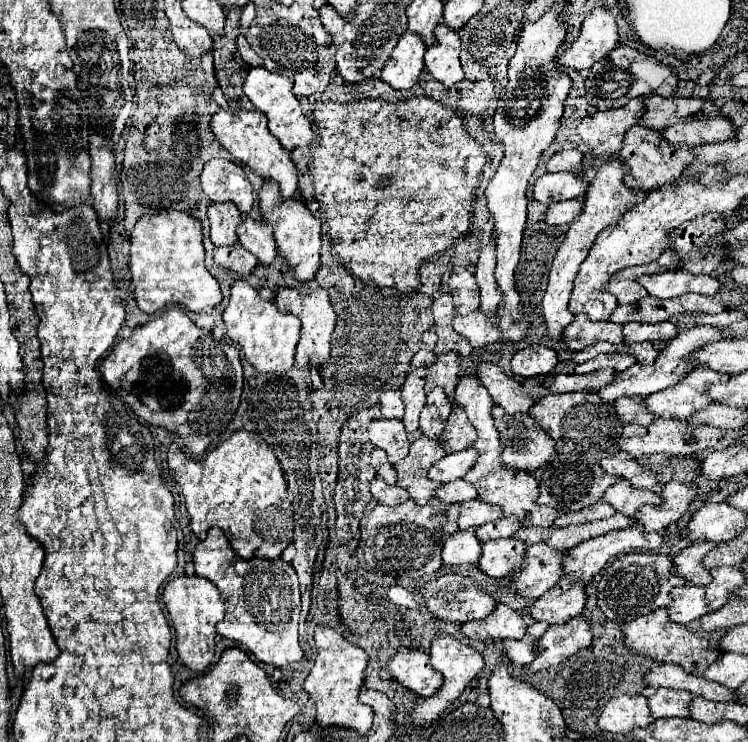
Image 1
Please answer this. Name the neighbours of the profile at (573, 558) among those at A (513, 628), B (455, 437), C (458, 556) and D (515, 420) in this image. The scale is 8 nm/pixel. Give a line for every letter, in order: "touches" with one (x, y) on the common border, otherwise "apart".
A: apart
B: apart
C: apart
D: apart

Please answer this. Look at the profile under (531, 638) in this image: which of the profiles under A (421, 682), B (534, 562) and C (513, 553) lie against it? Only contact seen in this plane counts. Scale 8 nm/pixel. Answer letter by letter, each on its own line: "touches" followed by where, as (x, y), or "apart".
A: apart
B: apart
C: apart

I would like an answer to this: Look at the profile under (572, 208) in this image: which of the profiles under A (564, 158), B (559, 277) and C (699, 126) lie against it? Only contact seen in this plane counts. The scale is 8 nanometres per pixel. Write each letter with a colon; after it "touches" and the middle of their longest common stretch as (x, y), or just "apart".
A: apart
B: touches (580, 212)
C: apart

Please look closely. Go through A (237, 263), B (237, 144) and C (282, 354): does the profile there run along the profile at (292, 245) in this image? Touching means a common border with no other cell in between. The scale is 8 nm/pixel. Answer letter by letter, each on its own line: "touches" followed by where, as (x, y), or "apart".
A: apart
B: touches (280, 192)
C: apart

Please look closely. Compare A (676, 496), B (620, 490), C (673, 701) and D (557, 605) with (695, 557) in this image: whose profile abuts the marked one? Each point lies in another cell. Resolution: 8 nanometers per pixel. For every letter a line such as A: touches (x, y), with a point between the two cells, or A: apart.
A: apart
B: apart
C: apart
D: apart

